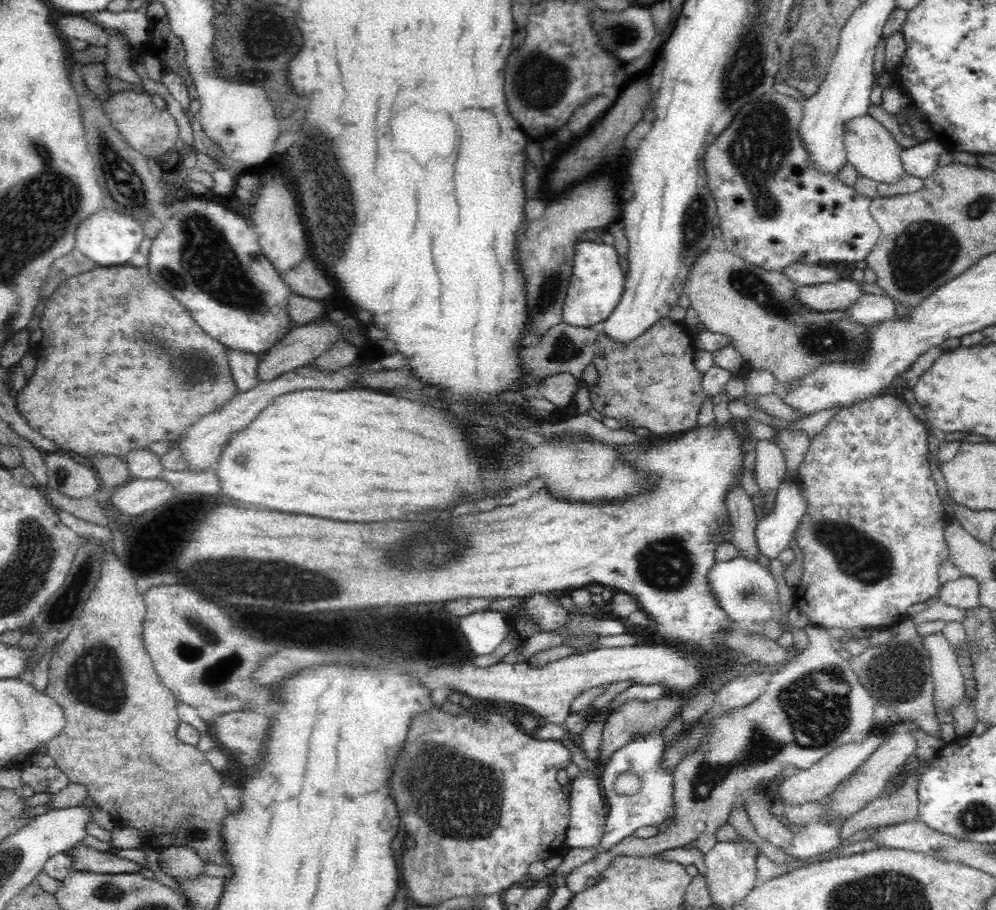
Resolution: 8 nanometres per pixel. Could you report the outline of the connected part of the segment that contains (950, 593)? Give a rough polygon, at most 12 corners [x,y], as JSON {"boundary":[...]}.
{"boundary":[[972,577],[947,582],[939,600],[964,610],[979,604],[979,582]]}

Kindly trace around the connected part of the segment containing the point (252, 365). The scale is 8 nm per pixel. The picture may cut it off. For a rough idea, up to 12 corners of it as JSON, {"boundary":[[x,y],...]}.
{"boundary":[[227,350],[234,383],[240,393],[258,380],[258,357]]}

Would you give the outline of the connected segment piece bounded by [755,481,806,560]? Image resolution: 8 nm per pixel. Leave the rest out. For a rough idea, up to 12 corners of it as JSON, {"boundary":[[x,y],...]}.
{"boundary":[[782,481],[757,522],[759,552],[777,558],[806,511],[796,483]]}

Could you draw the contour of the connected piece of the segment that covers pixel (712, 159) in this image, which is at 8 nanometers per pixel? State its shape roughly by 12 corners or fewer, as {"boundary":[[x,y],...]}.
{"boundary":[[770,89],[708,146],[726,249],[861,266],[871,198],[809,160]]}

